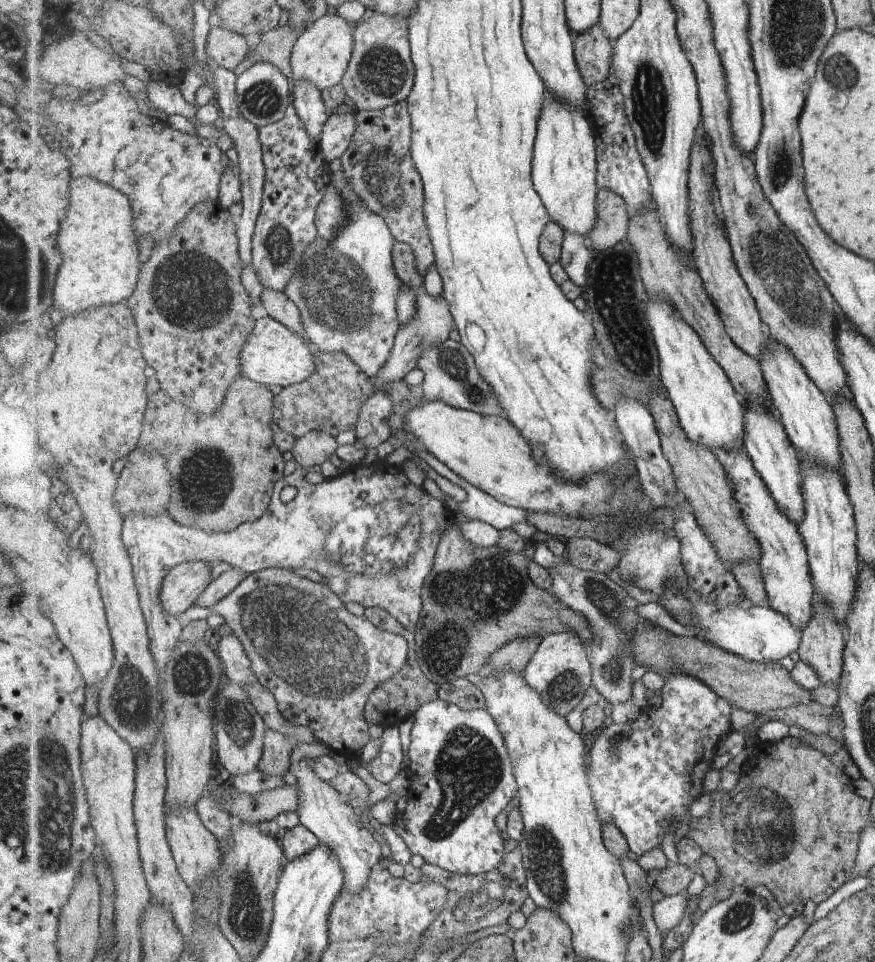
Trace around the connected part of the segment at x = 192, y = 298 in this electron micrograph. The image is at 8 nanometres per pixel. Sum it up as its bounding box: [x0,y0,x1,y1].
[139,200,256,415]

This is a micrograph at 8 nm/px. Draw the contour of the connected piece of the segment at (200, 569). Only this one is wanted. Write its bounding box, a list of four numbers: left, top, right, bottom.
[160,561,213,617]

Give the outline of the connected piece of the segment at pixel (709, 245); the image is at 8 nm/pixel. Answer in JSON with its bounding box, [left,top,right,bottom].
[688,126,771,357]

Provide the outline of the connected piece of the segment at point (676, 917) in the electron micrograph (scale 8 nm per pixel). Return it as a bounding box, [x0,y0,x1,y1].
[653,893,692,934]

